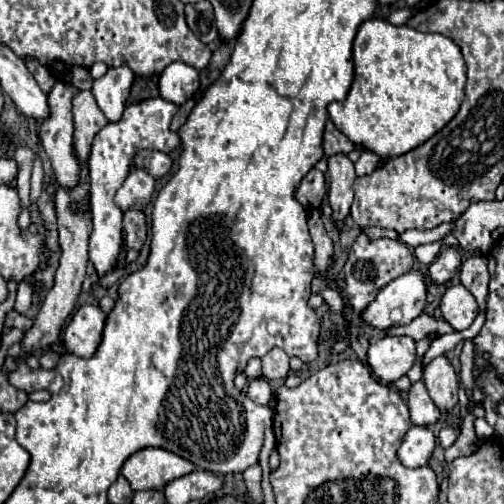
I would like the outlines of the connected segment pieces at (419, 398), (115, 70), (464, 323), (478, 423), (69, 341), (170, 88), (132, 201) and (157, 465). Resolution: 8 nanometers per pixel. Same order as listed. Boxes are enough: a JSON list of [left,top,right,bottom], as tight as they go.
[[408,381,440,425],[92,67,134,123],[440,285,478,331],[474,419,494,441],[64,305,106,357],[160,61,200,105],[116,169,154,211],[122,449,194,491]]

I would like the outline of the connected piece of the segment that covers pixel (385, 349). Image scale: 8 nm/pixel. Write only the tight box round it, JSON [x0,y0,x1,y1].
[368,337,416,383]

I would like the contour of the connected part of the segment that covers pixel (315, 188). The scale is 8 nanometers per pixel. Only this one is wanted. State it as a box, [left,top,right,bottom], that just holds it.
[296,171,326,209]

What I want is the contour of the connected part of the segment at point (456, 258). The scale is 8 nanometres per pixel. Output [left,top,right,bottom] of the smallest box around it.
[428,247,460,283]

